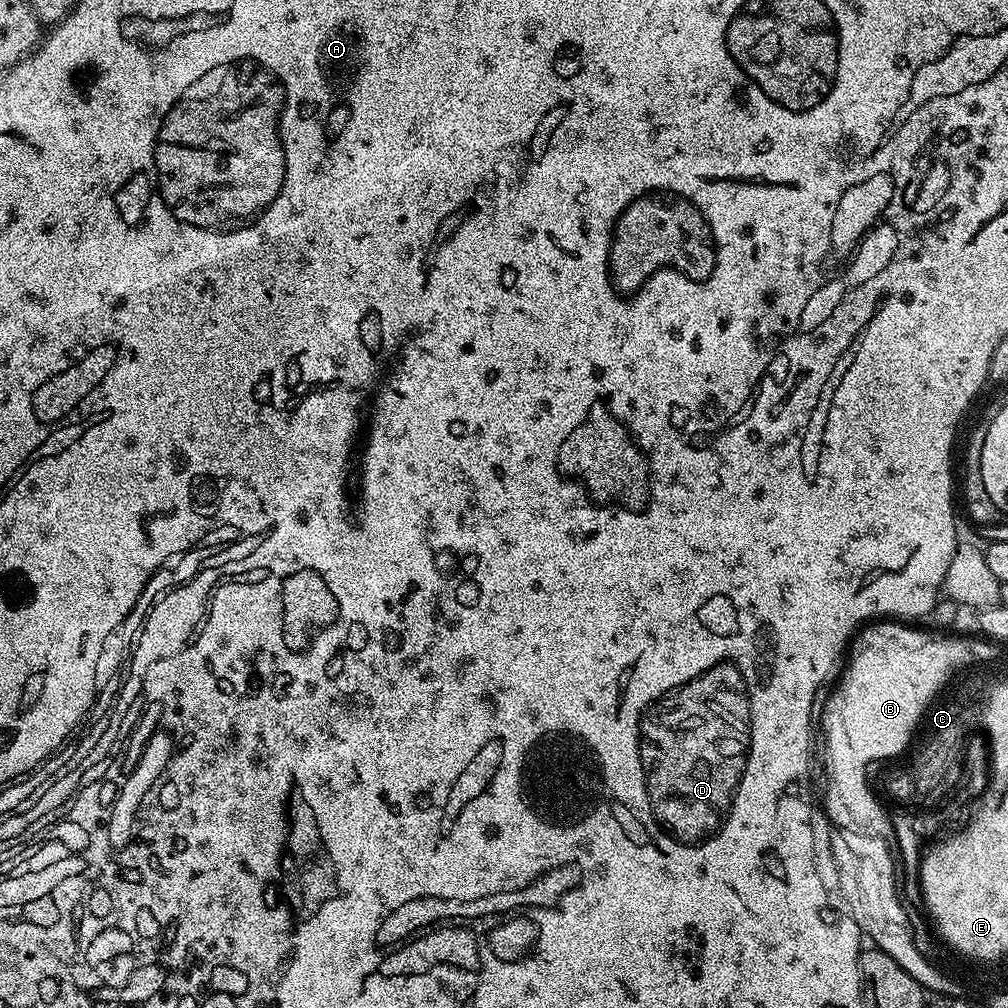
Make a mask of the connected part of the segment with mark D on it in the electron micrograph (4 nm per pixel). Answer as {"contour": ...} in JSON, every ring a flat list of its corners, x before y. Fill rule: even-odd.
{"contour":[[720,656,720,660,712,660,708,668,692,672,688,680,680,680,680,684,672,684,672,688,656,692,652,700,644,700,644,704,640,704,640,712,636,712,636,764,640,764,640,784,644,784,644,800,648,800,648,816,652,816,652,828,656,828,664,840,672,840,672,844,680,844,680,848,692,848,692,852,696,852,696,848,704,848,704,844,712,844,712,840,720,840,720,832,728,828,728,820,732,820,732,812,736,812,736,796,740,796,740,784,744,784,748,768,752,768,752,744,756,744,752,684,748,684,748,676,744,676,744,668,740,668,740,660,736,660,736,656]]}

